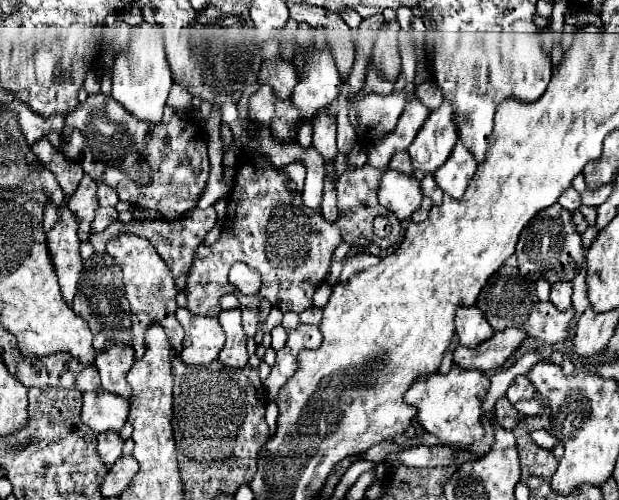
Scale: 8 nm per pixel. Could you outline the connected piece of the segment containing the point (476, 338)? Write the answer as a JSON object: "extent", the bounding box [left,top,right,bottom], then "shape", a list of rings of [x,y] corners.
{"extent":[455,307,495,349],"shape":[[[459,307],[455,313],[455,329],[459,343],[469,349],[475,349],[495,333],[477,307]]]}

